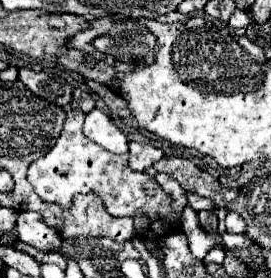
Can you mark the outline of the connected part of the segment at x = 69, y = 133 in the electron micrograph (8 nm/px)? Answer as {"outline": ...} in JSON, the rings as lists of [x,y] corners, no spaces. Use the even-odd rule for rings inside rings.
{"outline":[[[71,109],[55,147],[43,159],[31,163],[27,177],[37,195],[47,203],[67,207],[77,193],[95,193],[101,195],[101,201],[111,215],[133,217],[137,233],[145,239],[159,239],[167,231],[173,231],[177,215],[171,211],[171,197],[159,187],[155,177],[129,169],[127,155],[115,155],[91,143],[83,135],[83,119],[83,111]]]}

